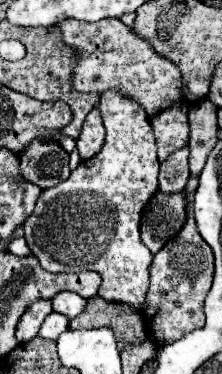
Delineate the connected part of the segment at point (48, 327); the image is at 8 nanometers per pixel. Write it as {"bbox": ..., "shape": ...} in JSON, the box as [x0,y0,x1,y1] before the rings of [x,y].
{"bbox":[38,312,68,340],"shape":[[[52,312],[52,314],[44,320],[38,336],[40,336],[40,338],[48,338],[48,340],[56,340],[66,328],[68,328],[68,316],[64,316],[64,314],[60,314],[60,312]]]}

